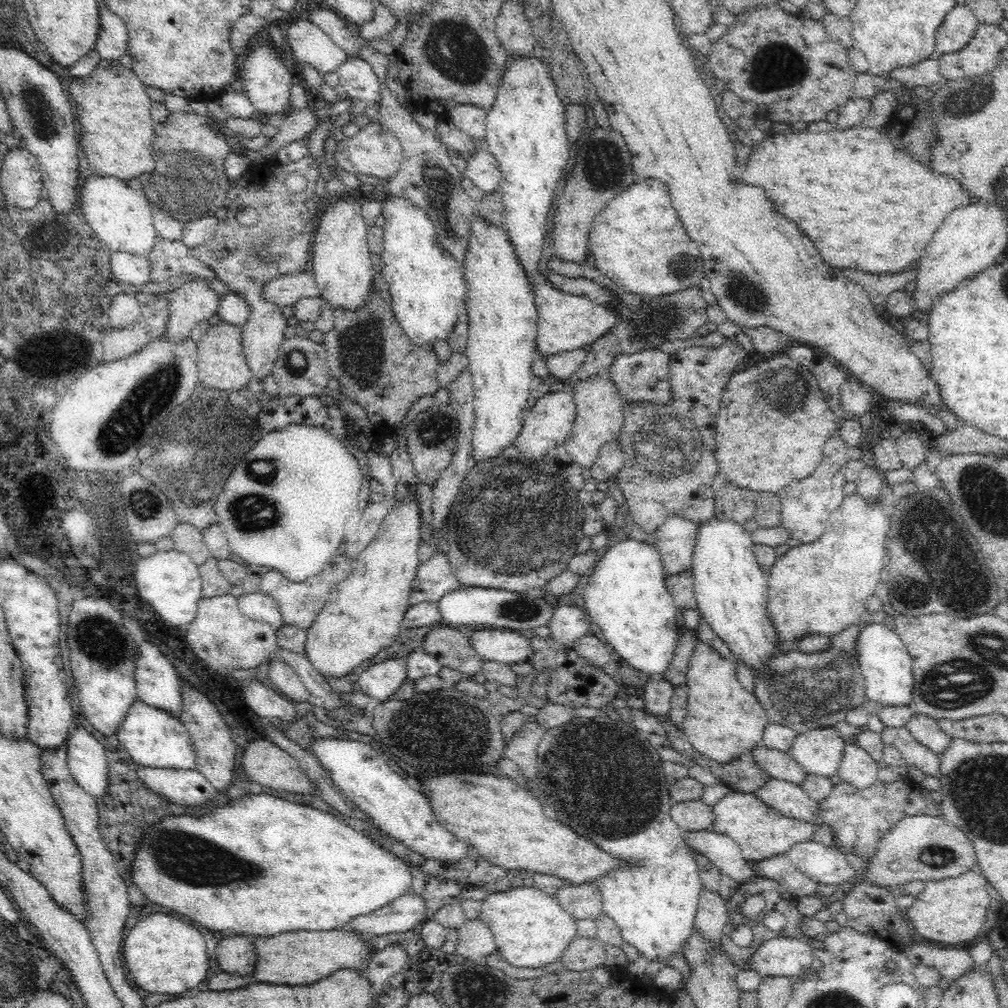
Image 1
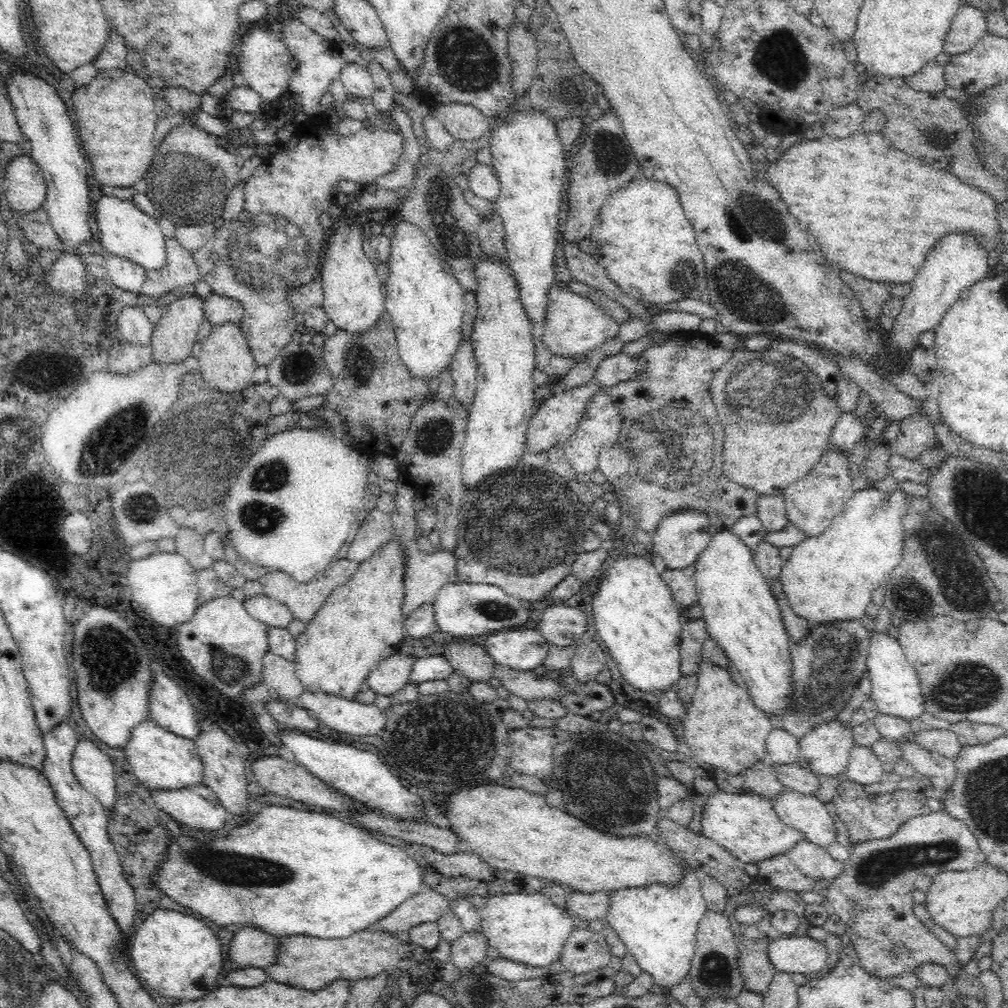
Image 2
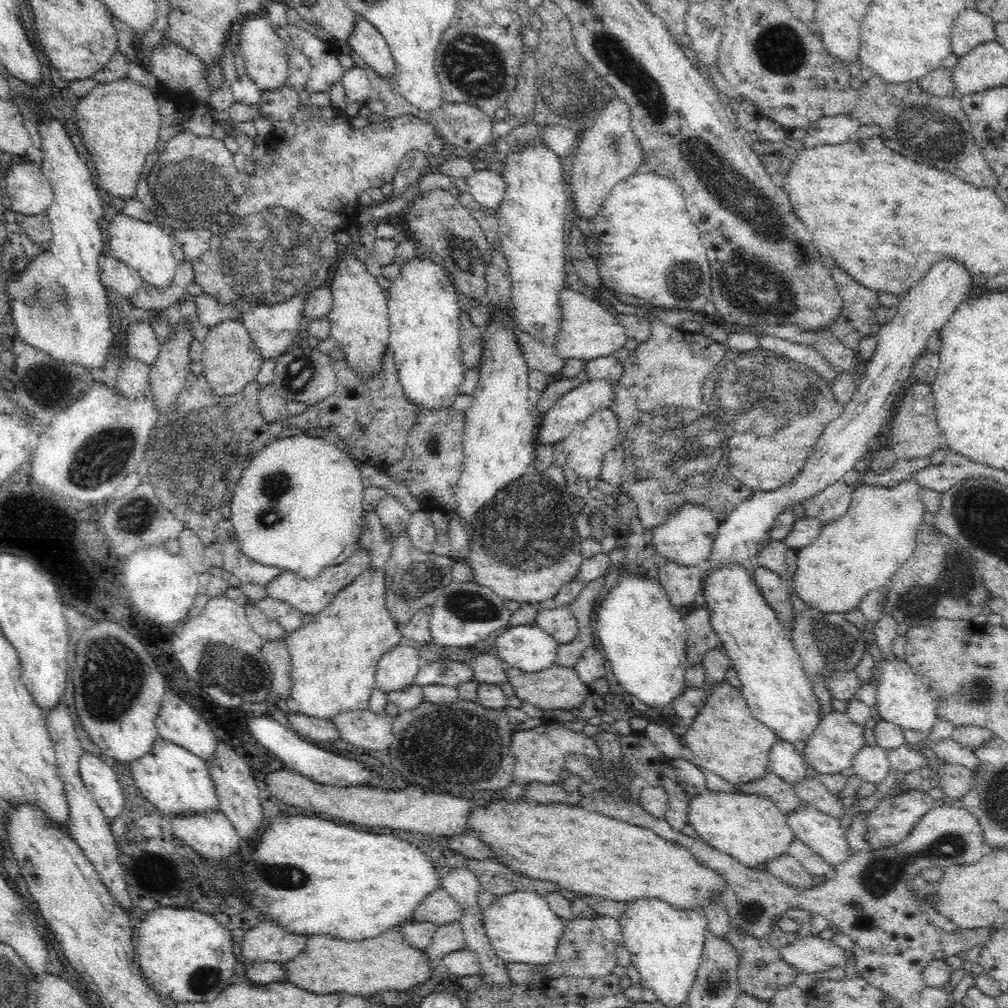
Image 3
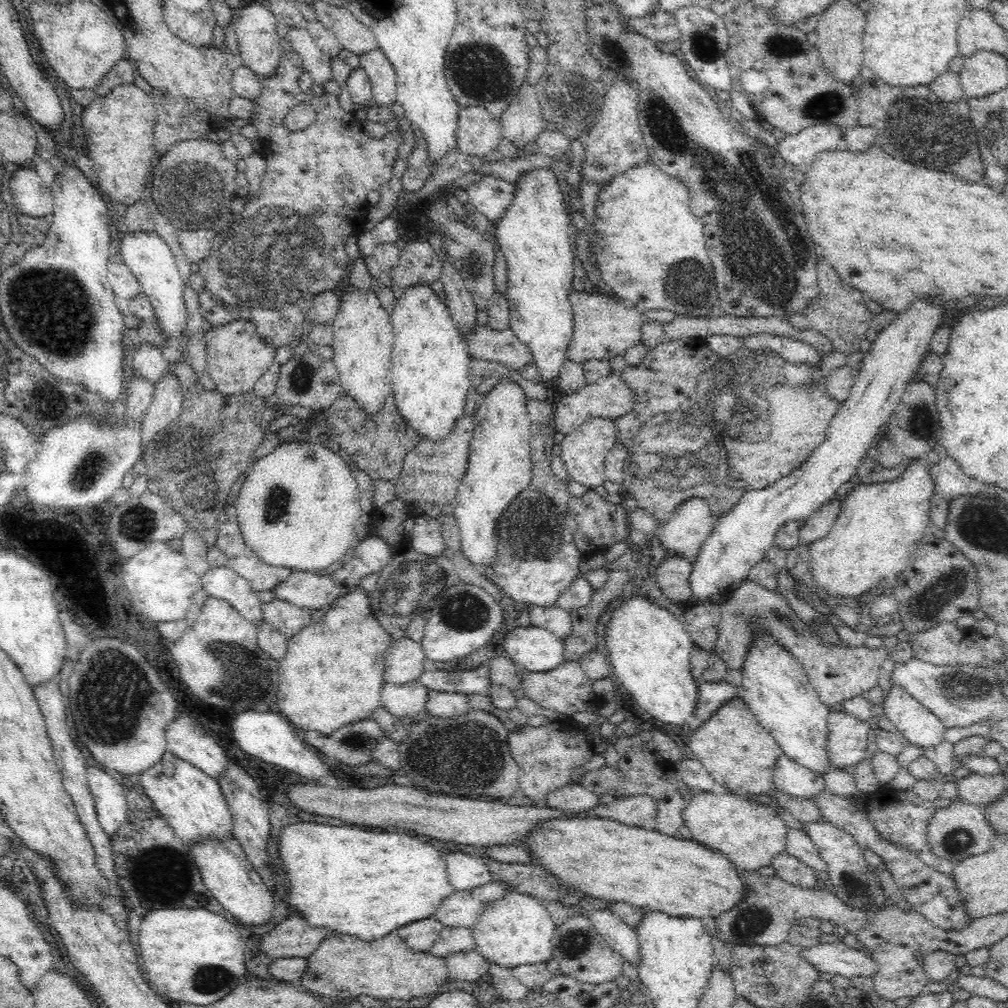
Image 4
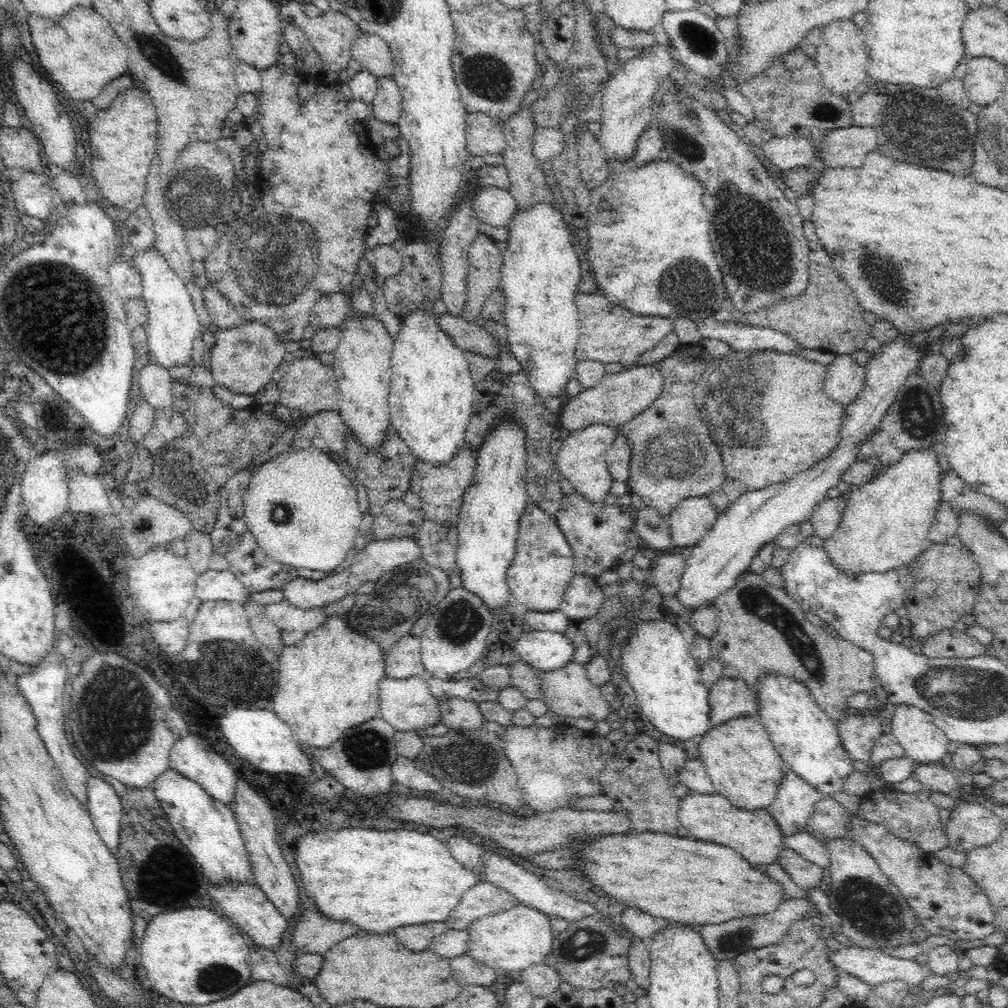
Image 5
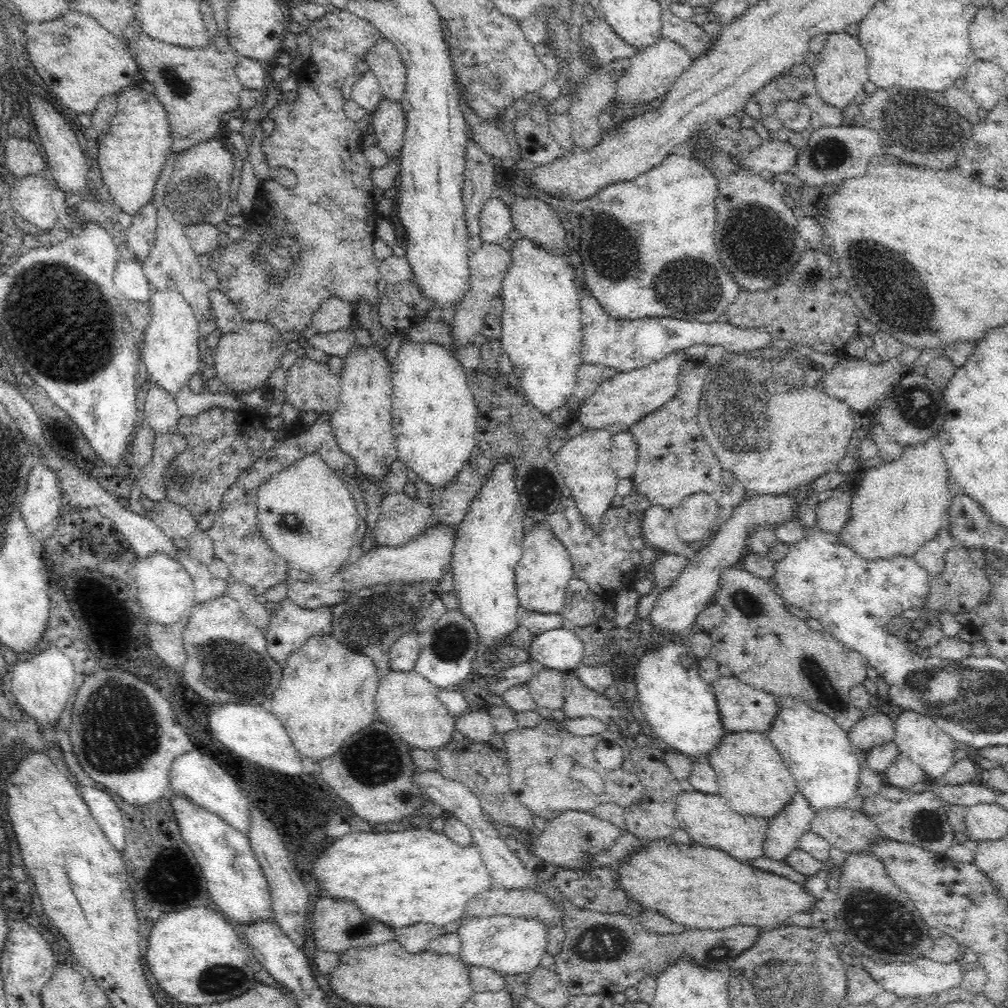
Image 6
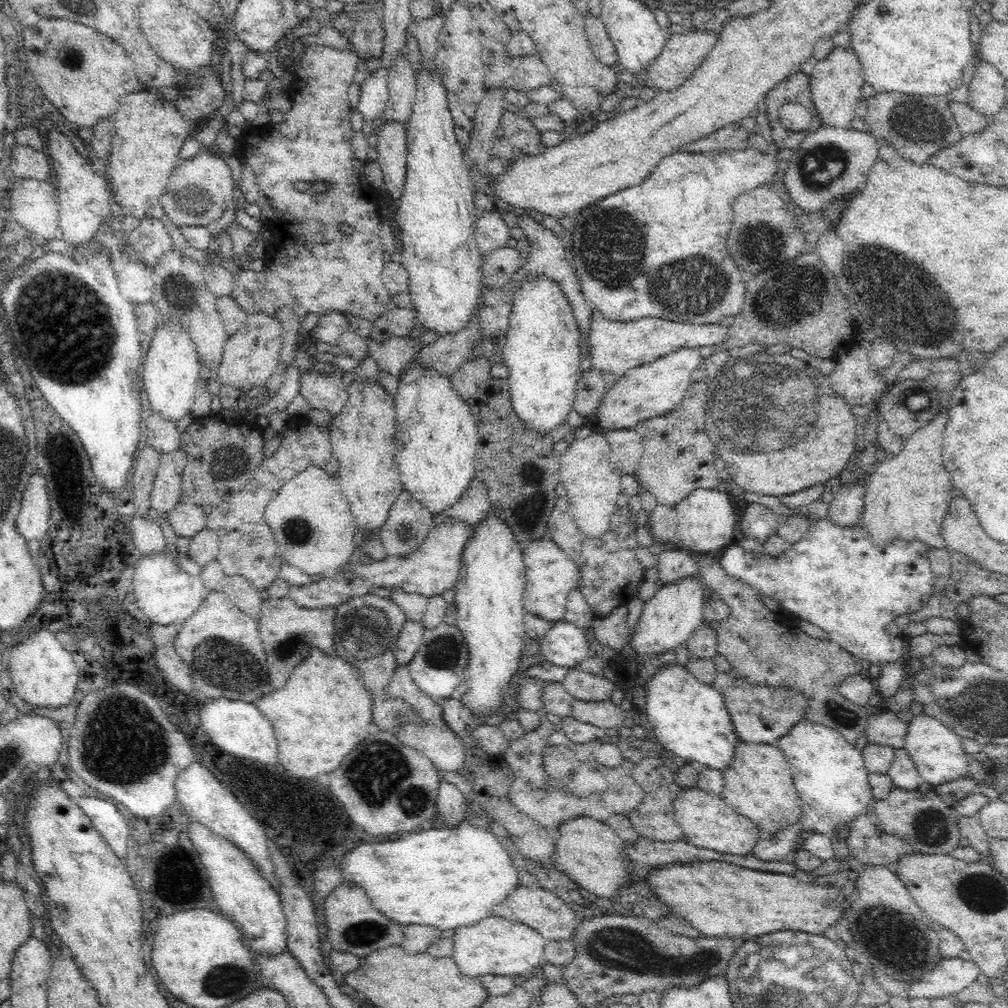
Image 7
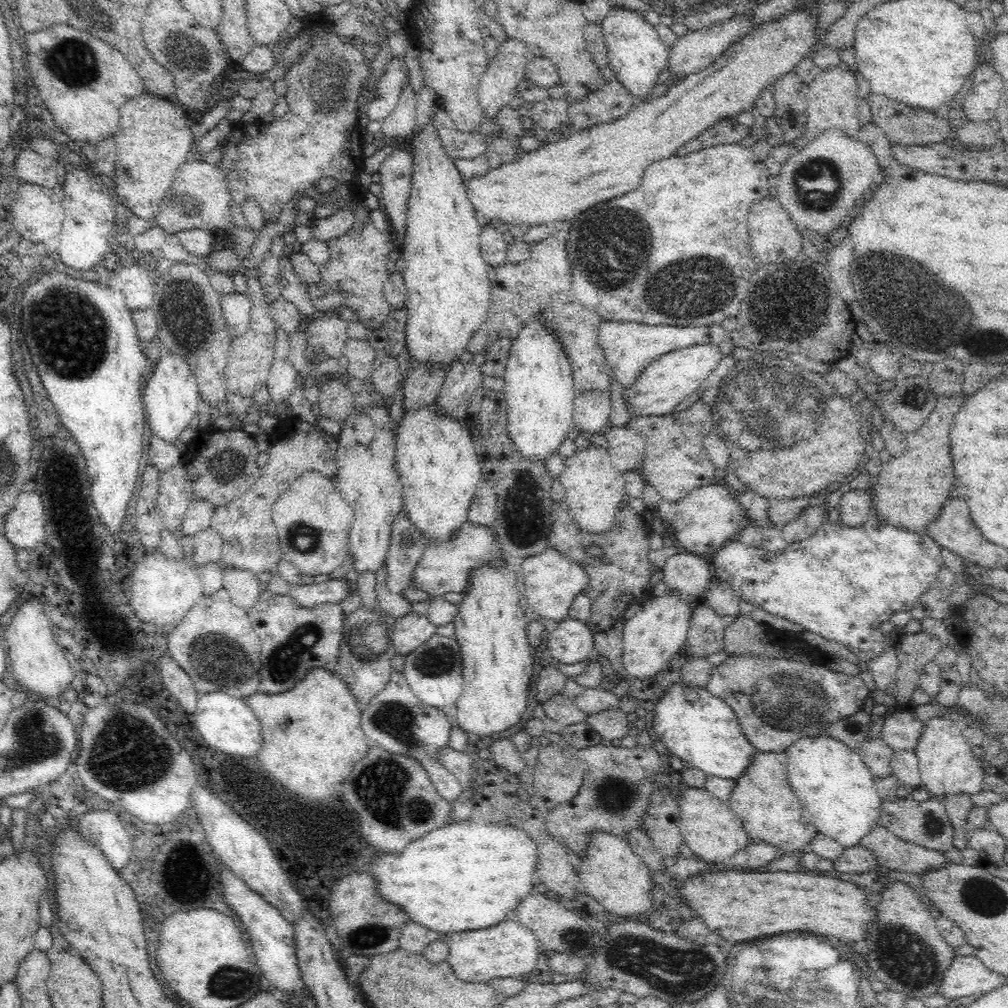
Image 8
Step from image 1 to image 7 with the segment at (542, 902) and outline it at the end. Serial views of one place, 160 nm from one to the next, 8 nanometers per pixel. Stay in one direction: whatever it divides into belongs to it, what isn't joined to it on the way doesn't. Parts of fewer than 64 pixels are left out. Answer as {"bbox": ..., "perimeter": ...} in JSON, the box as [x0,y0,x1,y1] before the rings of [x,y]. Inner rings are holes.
{"bbox":[452,914,547,979],"perimeter":[[[494,914],[474,926],[456,928],[453,935],[452,958],[460,972],[469,977],[489,974],[520,979],[542,967],[547,941],[532,928]]]}

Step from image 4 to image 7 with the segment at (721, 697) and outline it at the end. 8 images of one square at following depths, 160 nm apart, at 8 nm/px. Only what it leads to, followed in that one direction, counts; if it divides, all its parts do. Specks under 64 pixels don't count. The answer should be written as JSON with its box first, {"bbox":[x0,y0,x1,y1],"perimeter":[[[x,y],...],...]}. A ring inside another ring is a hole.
{"bbox":[711,668,809,746],"perimeter":[[[734,668],[728,672],[717,671],[711,685],[723,696],[740,741],[777,746],[778,739],[785,737],[802,719],[807,719],[805,714],[809,709],[809,700],[794,688],[753,684],[734,671]]]}

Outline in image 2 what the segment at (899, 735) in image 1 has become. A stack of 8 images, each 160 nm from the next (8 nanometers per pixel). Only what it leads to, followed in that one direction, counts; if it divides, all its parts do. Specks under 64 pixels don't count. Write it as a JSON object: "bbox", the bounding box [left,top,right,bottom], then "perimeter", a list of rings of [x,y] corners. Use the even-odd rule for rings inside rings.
{"bbox":[901,742,957,795],"perimeter":[[[906,742],[901,747],[903,759],[914,766],[918,777],[925,776],[931,780],[932,793],[942,795],[949,791],[957,775],[954,760],[930,752],[916,742]]]}

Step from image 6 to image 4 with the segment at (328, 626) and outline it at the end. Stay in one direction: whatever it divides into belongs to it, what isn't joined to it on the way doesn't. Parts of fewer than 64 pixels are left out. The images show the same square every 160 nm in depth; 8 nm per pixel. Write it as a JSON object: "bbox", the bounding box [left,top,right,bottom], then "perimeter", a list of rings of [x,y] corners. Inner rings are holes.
{"bbox":[261,598,312,637],"perimeter":[[[278,598],[269,603],[261,603],[261,605],[263,620],[287,637],[297,635],[312,623],[311,609],[298,608]]]}

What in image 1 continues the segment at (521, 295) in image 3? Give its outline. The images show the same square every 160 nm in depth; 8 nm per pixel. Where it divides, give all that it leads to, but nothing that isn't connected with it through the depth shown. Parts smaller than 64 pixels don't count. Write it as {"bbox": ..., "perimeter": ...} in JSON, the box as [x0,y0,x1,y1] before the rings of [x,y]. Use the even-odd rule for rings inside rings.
{"bbox":[483,57,570,277],"perimeter":[[[509,57],[508,64],[503,72],[502,86],[498,87],[496,100],[493,107],[487,111],[485,118],[485,136],[483,147],[490,151],[494,160],[498,161],[501,170],[500,194],[504,205],[503,226],[506,234],[514,247],[514,255],[526,277],[534,277],[540,264],[540,256],[544,242],[548,236],[548,213],[551,212],[554,190],[557,182],[566,177],[566,166],[570,156],[570,146],[566,134],[566,119],[564,118],[565,106],[562,104],[554,81],[550,80],[546,63],[532,57]]]}

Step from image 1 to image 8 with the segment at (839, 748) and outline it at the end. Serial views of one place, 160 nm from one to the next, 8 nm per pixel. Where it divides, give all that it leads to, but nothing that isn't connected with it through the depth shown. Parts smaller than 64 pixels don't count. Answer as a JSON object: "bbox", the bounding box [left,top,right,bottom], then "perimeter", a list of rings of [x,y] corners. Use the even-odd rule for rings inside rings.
{"bbox":[882,711,924,750],"perimeter":[[[895,711],[884,719],[882,739],[893,750],[915,750],[924,725],[914,712]]]}

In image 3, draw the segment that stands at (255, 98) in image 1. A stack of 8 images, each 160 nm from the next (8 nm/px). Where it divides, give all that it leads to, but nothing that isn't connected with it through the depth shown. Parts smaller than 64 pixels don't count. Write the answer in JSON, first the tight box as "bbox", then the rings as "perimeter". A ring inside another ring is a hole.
{"bbox":[236,12,288,90],"perimeter":[[[263,12],[242,17],[240,43],[236,47],[244,59],[247,73],[254,79],[261,90],[276,90],[288,78],[288,63],[286,63],[285,43],[276,34],[273,24]]]}

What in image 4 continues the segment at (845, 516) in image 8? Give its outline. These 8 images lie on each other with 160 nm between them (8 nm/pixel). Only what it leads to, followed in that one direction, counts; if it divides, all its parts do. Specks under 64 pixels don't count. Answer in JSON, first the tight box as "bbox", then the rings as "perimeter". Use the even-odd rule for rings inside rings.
{"bbox":[800,498,841,544],"perimeter":[[[832,498],[820,506],[800,527],[800,543],[810,544],[830,534],[832,526],[840,516],[841,498]]]}

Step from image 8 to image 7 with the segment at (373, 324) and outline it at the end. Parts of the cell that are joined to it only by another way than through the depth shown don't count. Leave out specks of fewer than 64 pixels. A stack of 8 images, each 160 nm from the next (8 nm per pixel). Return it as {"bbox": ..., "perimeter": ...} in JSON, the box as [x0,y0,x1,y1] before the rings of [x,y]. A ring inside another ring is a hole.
{"bbox":[231,10,390,322],"perimeter":[[[368,10],[367,12],[359,11],[354,13],[346,13],[341,11],[342,13],[342,28],[336,28],[338,32],[342,33],[344,37],[348,38],[354,47],[354,52],[348,52],[348,50],[336,50],[336,48],[330,48],[328,46],[321,46],[316,43],[312,43],[307,46],[306,52],[303,54],[298,68],[292,70],[292,81],[289,88],[286,90],[286,94],[291,102],[291,107],[286,112],[286,116],[282,122],[270,123],[269,131],[266,136],[262,136],[262,134],[258,134],[256,138],[254,138],[254,142],[250,140],[250,142],[246,142],[246,144],[242,144],[244,146],[244,152],[246,152],[246,162],[254,171],[254,177],[256,177],[256,183],[258,184],[258,189],[264,194],[269,202],[270,206],[272,206],[273,210],[279,212],[279,214],[285,214],[282,218],[276,218],[272,222],[267,223],[266,227],[271,231],[271,240],[265,244],[265,256],[263,257],[263,261],[265,262],[265,270],[264,272],[255,273],[250,270],[243,270],[242,274],[237,274],[233,276],[233,291],[231,296],[234,297],[234,300],[240,305],[242,310],[245,310],[247,313],[250,312],[263,312],[264,314],[269,314],[274,317],[274,312],[276,310],[280,310],[280,306],[285,306],[290,310],[293,310],[298,316],[306,316],[306,314],[318,314],[325,315],[331,312],[341,312],[346,314],[347,316],[357,316],[358,318],[364,318],[371,322],[374,322],[379,316],[385,311],[387,307],[387,302],[389,301],[390,293],[387,291],[386,285],[383,282],[383,278],[381,277],[385,261],[386,261],[386,253],[382,248],[382,241],[380,236],[380,216],[378,215],[378,205],[376,205],[376,200],[380,197],[378,190],[373,188],[370,185],[370,182],[366,180],[366,163],[368,161],[356,159],[354,157],[354,153],[350,150],[350,140],[352,140],[352,136],[354,134],[354,130],[352,129],[352,123],[350,121],[350,113],[352,111],[352,107],[348,101],[348,89],[354,83],[353,76],[356,72],[356,68],[358,68],[358,64],[364,60],[364,58],[378,58],[383,57],[384,44],[385,44],[385,31],[382,24],[382,16],[375,10]],[[298,180],[304,180],[304,182],[316,182],[316,180],[324,180],[324,182],[328,182],[328,185],[332,187],[332,190],[328,192],[328,194],[320,194],[320,196],[310,196],[310,194],[302,194],[302,192],[298,192],[296,188],[294,188],[294,184],[298,182]],[[340,222],[345,222],[349,224],[352,228],[352,232],[350,233],[342,233],[340,229],[338,229],[338,224]]]}

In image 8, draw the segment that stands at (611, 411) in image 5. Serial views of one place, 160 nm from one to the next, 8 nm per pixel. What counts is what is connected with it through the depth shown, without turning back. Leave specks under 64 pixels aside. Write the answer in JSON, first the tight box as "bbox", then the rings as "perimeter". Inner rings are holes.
{"bbox":[626,344,725,417],"perimeter":[[[697,344],[660,356],[650,363],[634,386],[626,390],[631,417],[669,415],[686,397],[701,390],[710,373],[725,356],[719,345]]]}

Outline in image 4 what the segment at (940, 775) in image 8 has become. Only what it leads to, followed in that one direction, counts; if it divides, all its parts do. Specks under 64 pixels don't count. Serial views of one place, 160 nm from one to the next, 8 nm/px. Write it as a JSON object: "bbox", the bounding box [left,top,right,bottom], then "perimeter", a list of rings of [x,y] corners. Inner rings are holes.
{"bbox":[882,687,946,750],"perimeter":[[[892,687],[882,706],[888,720],[910,745],[924,750],[946,740],[940,719],[906,693],[904,687]]]}

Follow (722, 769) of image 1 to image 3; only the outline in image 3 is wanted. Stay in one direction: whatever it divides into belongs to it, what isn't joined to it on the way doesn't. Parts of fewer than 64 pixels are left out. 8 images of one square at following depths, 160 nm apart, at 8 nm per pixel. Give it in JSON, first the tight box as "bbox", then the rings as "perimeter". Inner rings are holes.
{"bbox":[738,773,804,814],"perimeter":[[[766,773],[760,780],[738,786],[744,794],[757,794],[770,799],[784,814],[796,812],[804,803],[794,792],[792,784],[774,773]]]}

